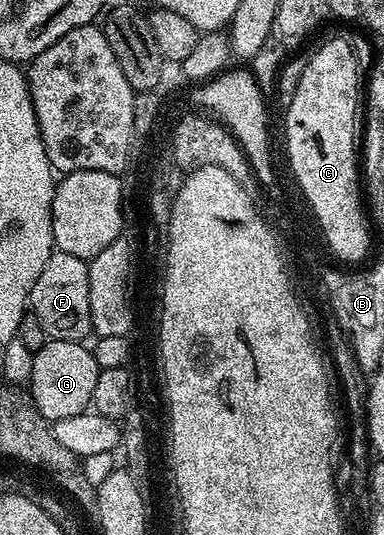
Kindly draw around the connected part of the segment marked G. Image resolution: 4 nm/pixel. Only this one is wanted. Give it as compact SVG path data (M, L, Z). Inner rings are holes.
M50 339L34 353L33 371L27 386L32 402L48 423L82 414L90 407L100 369L94 353L85 347L80 342Z

